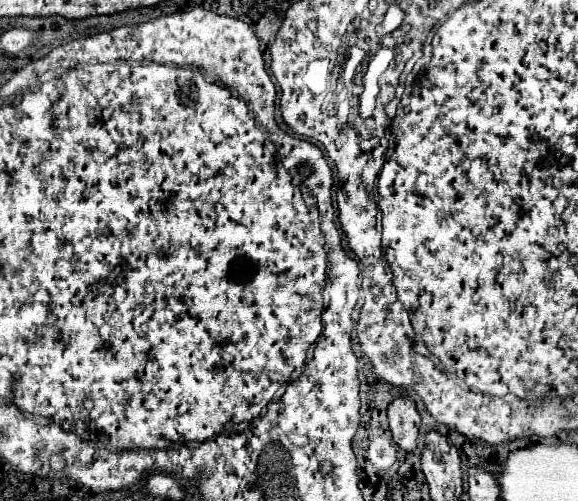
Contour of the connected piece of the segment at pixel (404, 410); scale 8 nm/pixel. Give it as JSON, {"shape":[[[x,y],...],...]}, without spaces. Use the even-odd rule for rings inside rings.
{"shape":[[[398,397],[388,405],[388,421],[390,431],[394,435],[394,443],[404,451],[414,451],[418,447],[418,429],[420,415],[416,411],[414,401],[406,397]]]}

